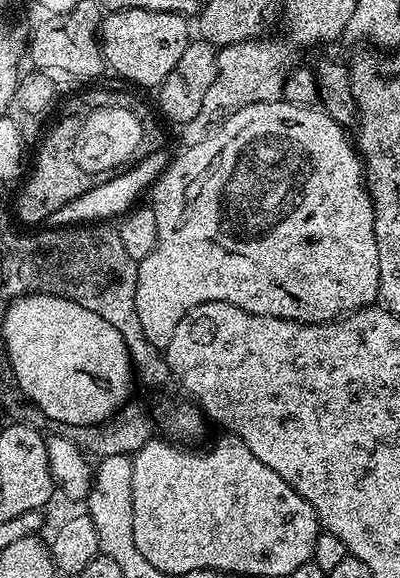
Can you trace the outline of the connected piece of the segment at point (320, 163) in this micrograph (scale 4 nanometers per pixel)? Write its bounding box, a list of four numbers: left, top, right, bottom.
[136,101,380,349]

